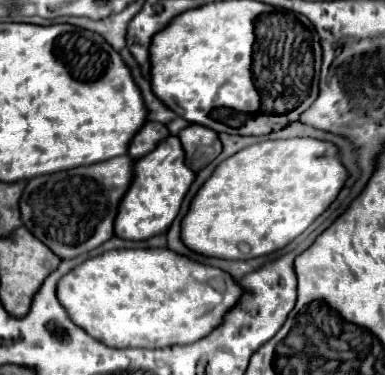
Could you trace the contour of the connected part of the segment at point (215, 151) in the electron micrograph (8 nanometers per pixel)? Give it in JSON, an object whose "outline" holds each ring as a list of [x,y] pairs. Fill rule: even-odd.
{"outline":[[[188,125],[178,133],[178,137],[186,153],[186,165],[192,171],[200,171],[222,151],[222,143],[216,131],[202,125]]]}

